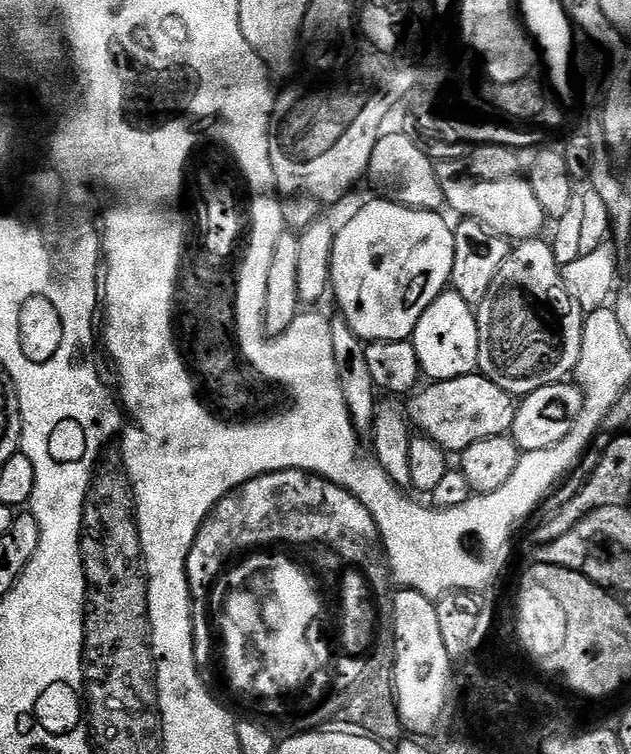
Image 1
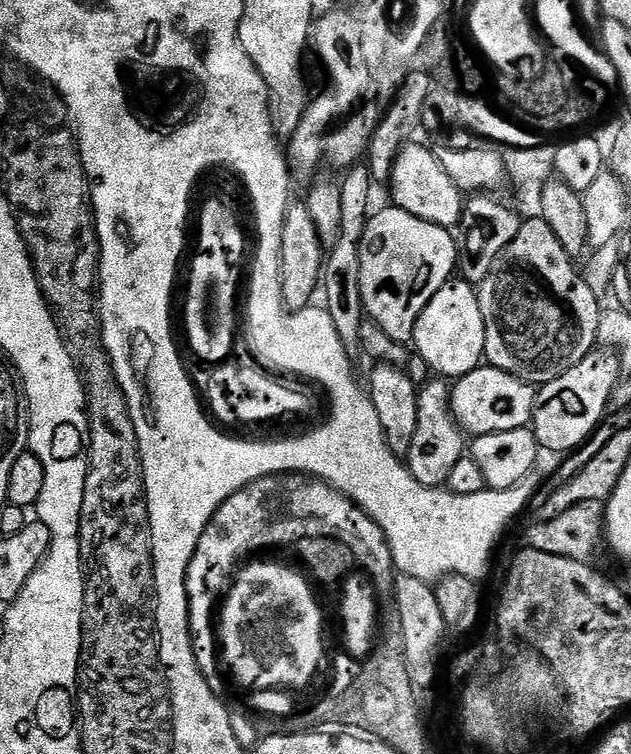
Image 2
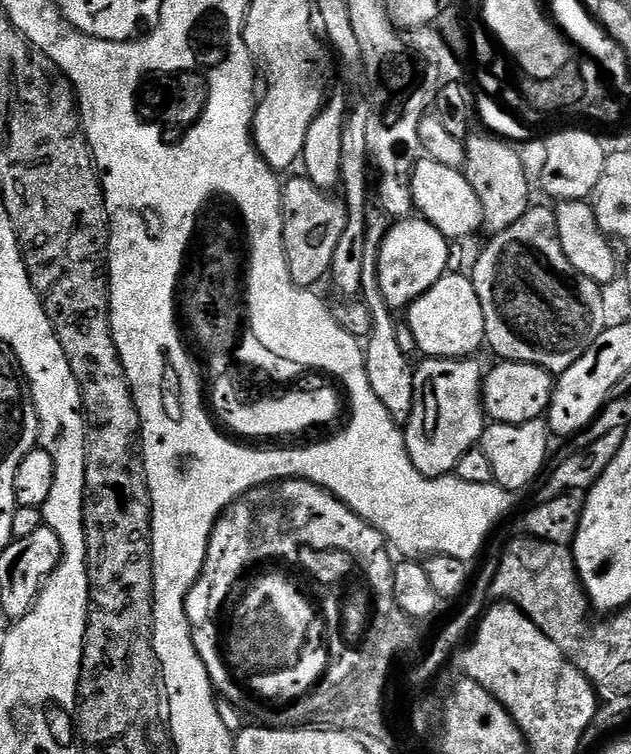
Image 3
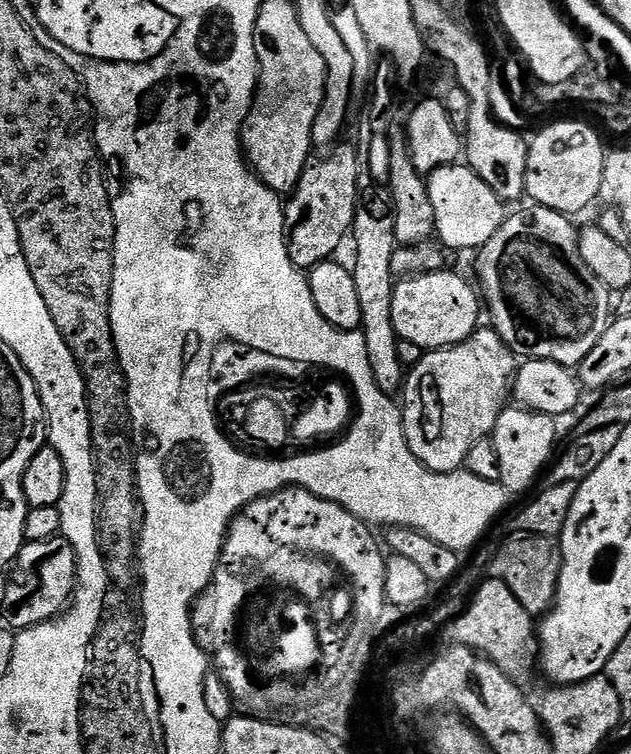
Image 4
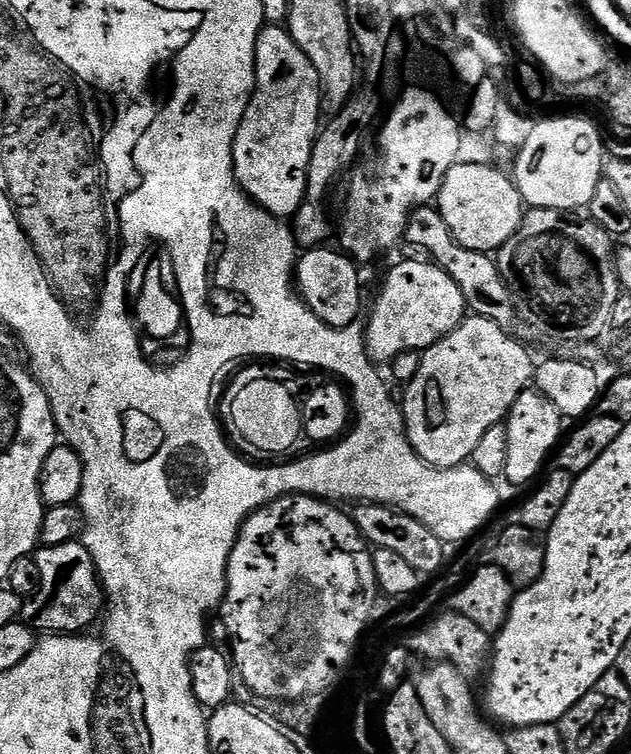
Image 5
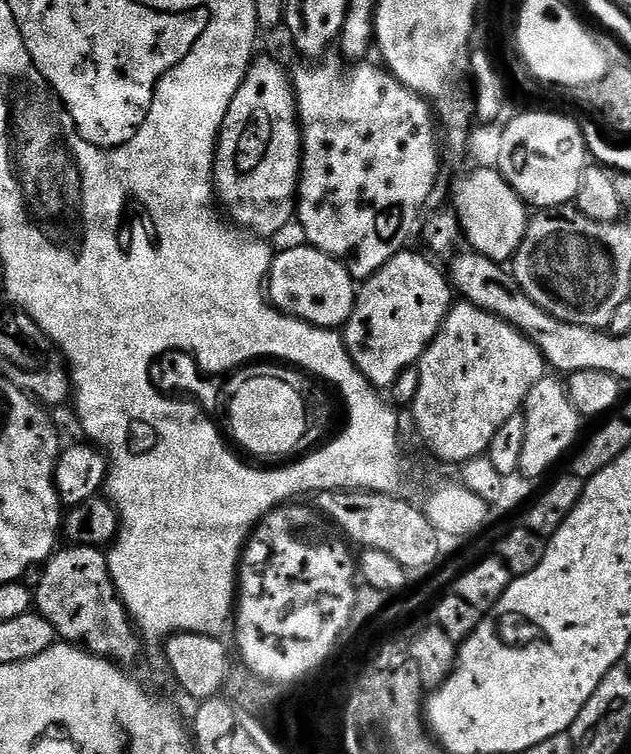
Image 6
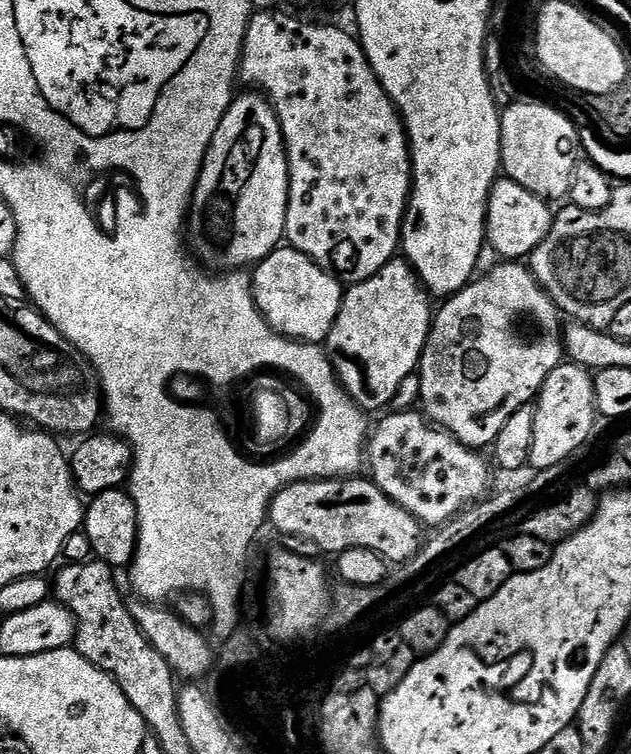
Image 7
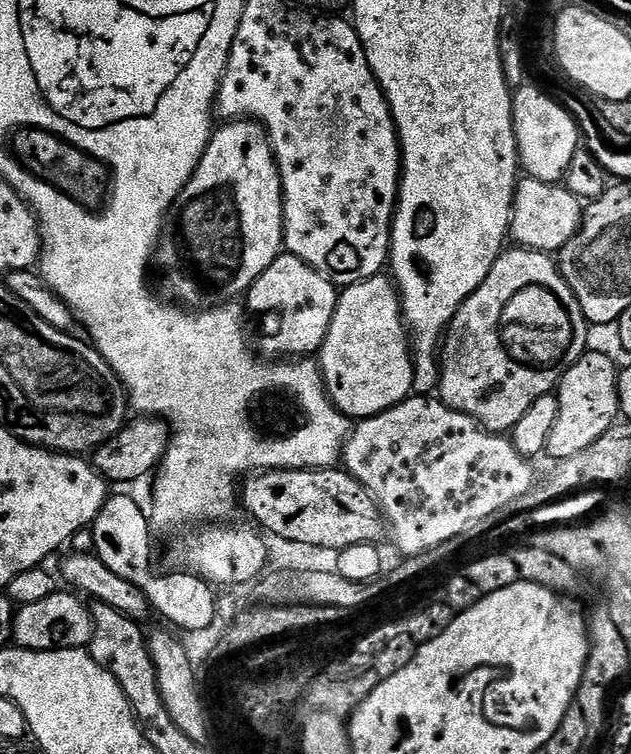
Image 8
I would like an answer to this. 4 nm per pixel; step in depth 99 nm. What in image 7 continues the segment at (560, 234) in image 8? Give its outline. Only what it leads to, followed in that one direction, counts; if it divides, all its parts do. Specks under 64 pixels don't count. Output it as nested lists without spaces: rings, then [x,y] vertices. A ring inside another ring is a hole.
[[[507,178],[497,179],[492,187],[492,198],[488,201],[488,235],[486,244],[508,262],[520,262],[531,257],[532,251],[550,234],[554,212],[549,201],[535,196],[526,186]]]

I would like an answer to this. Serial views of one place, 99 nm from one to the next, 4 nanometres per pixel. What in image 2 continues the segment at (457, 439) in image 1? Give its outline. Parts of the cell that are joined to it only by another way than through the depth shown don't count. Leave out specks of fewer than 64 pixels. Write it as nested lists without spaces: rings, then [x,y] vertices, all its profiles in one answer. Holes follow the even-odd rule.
[[[481,366],[470,374],[459,377],[450,388],[450,407],[452,417],[456,419],[456,425],[461,432],[475,438],[482,434],[498,434],[502,430],[518,430],[531,425],[534,406],[536,405],[537,389],[525,380],[514,378],[502,370],[491,366]]]

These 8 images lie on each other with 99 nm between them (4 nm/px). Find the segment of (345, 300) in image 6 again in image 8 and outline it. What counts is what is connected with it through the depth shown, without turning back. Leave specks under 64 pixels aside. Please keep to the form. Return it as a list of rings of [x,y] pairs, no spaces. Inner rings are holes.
[[[282,254],[255,280],[252,287],[246,293],[248,300],[247,311],[256,316],[264,316],[260,320],[260,328],[264,331],[264,337],[260,344],[268,352],[273,352],[276,358],[308,358],[319,353],[320,347],[328,333],[330,322],[334,318],[336,309],[336,297],[338,295],[337,285],[331,284],[322,274],[318,274],[304,260],[297,256]]]

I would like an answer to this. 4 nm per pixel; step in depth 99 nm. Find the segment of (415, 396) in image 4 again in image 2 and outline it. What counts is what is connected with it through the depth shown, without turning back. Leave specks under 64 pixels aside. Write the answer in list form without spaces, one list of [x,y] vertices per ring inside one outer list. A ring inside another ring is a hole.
[[[432,378],[428,385],[419,389],[417,398],[417,430],[406,457],[410,474],[418,483],[427,488],[447,485],[450,470],[466,452],[466,436],[456,425],[450,407],[450,388],[443,379]],[[445,384],[445,385],[444,385]],[[465,440],[465,444],[464,444]]]

